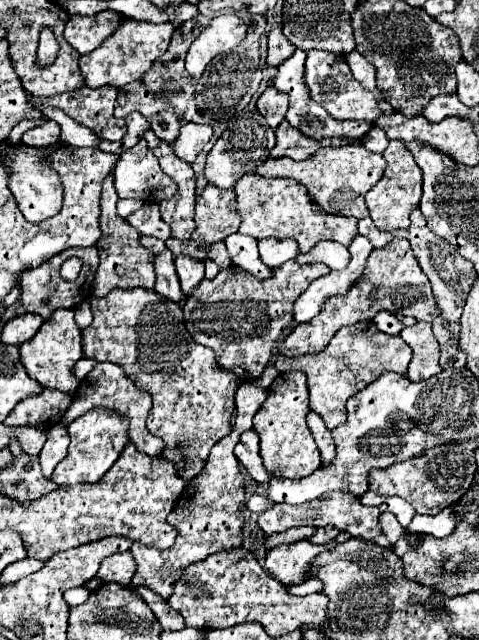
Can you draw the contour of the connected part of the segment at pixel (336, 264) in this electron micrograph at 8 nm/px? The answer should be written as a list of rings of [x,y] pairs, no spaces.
[[[319,242],[313,246],[313,250],[309,250],[307,254],[299,254],[295,260],[301,264],[309,264],[309,262],[323,262],[327,264],[331,270],[341,270],[349,264],[349,250],[345,246],[341,246],[339,242]]]

